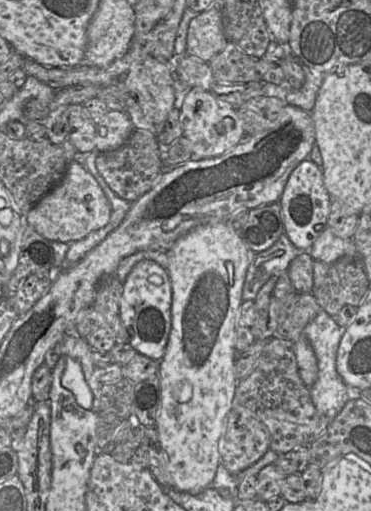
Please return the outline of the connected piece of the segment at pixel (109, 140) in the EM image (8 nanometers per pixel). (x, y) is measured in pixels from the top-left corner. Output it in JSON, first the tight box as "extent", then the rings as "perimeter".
{"extent":[95,110,135,152],"perimeter":[[[109,110],[99,121],[95,135],[95,148],[100,152],[122,147],[135,127],[127,112]]]}

